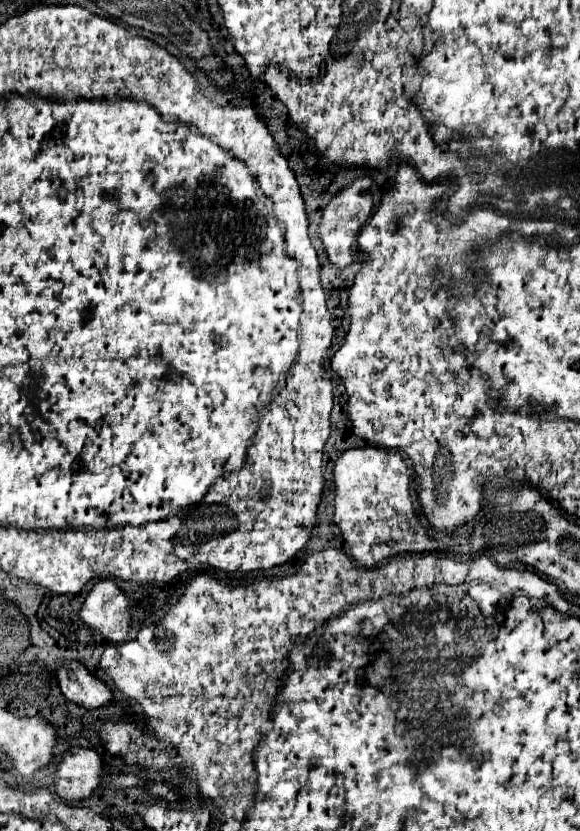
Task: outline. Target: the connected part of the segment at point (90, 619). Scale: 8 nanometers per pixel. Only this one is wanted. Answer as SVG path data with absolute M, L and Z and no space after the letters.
M112 580L98 582L88 594L80 618L110 642L124 642L130 628L130 602Z

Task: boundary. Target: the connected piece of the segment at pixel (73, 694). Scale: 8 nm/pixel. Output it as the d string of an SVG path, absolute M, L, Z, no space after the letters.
M66 662L56 672L56 678L62 694L78 706L96 710L112 702L110 688L102 680L98 680L92 672L88 672L80 662Z

